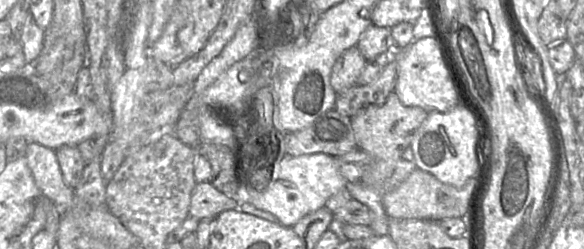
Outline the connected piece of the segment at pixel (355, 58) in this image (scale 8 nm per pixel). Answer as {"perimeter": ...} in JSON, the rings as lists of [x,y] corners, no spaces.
{"perimeter":[[[354,46],[346,50],[333,65],[330,83],[336,93],[345,91],[358,83],[366,59]]]}

